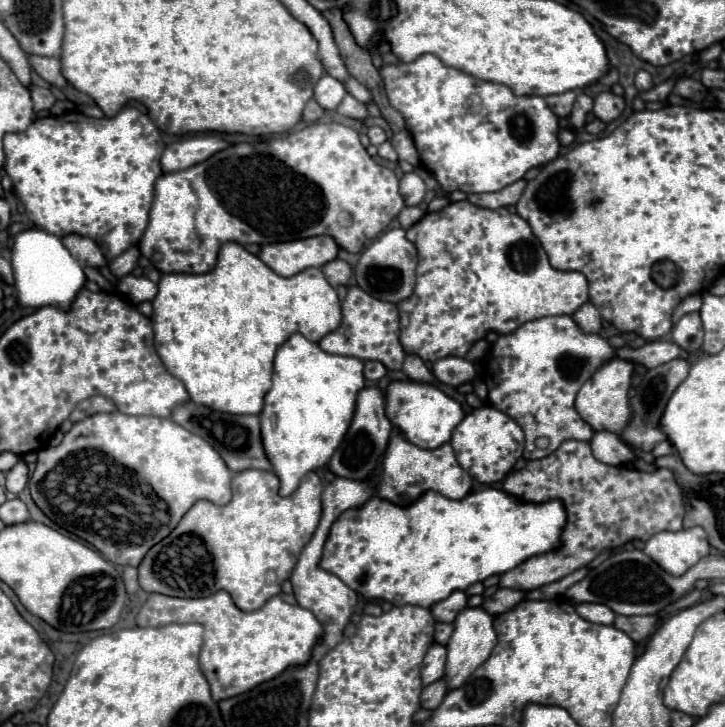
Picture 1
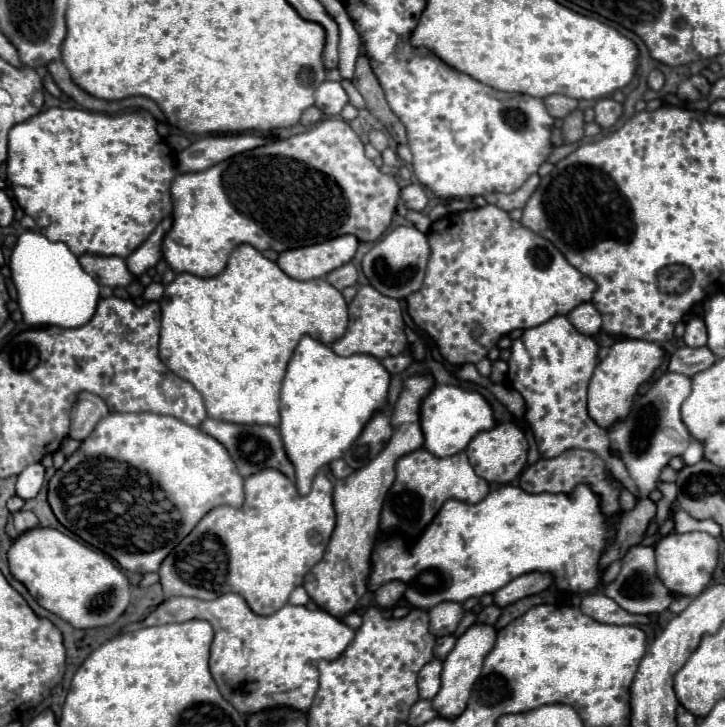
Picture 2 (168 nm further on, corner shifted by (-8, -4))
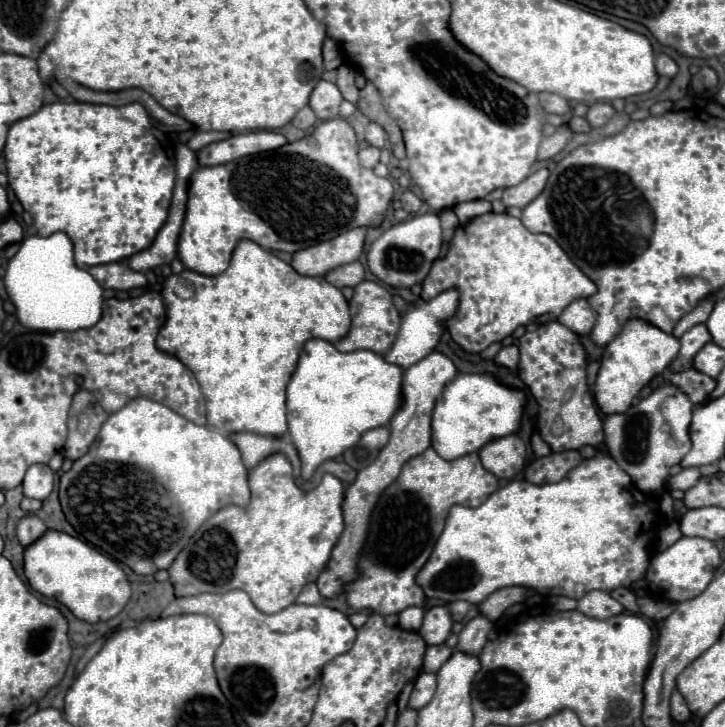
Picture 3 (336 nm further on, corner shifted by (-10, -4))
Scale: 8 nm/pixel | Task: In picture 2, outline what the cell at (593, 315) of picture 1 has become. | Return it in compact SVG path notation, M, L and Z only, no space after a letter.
M590 302L576 306L566 318L570 320L570 324L574 324L574 328L578 328L578 332L586 336L594 336L602 328L602 318Z

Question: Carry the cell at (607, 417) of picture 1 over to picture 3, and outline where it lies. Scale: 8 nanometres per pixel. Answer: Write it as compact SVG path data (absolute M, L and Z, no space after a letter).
M630 320L622 332L604 348L602 364L594 382L594 396L596 404L604 414L622 414L630 408L636 394L664 368L668 368L674 358L678 356L680 342L672 334L662 332L660 328L644 322L644 320Z

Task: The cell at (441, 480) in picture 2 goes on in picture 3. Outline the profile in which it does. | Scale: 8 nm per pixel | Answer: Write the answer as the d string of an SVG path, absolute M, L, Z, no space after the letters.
M432 448L414 456L402 466L396 484L390 484L370 520L370 534L360 554L360 578L346 586L348 604L356 610L370 608L382 616L400 614L408 606L422 606L426 596L414 582L418 570L426 564L434 542L444 530L444 520L454 504L480 506L498 488L498 478L482 468L478 454L466 454L456 460L440 458Z

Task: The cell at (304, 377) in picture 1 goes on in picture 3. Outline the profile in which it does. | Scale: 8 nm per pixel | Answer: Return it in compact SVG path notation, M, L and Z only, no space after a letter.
M308 340L304 344L304 352L300 354L300 360L296 364L296 370L290 378L290 382L286 384L286 432L282 435L288 435L288 439L292 439L292 444L296 446L298 454L300 454L300 460L302 460L302 478L304 480L310 480L312 474L316 472L316 468L326 462L326 460L332 460L340 454L344 454L348 448L352 448L360 436L372 428L378 428L378 426L386 426L390 422L390 418L394 416L396 408L400 408L400 388L402 388L402 368L396 368L394 364L388 364L382 356L370 352L370 350L356 350L356 352L348 352L348 354L342 354L338 352L330 342L326 340Z

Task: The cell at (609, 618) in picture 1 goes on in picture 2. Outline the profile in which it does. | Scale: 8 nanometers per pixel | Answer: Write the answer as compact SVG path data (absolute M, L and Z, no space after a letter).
M604 592L586 594L580 602L580 610L586 612L586 616L604 624L634 624L634 626L648 624L646 616L634 616L624 608L618 608L618 604L604 596Z

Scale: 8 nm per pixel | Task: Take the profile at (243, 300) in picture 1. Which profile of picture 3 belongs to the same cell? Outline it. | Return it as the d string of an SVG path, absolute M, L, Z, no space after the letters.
M240 240L230 266L218 276L184 270L182 274L168 278L162 298L166 306L166 322L156 338L156 346L192 370L200 392L204 392L204 426L214 428L224 436L232 432L282 436L286 432L284 392L304 342L310 338L338 342L350 330L348 302L336 286L328 284L322 276L300 276L290 264L252 240Z

